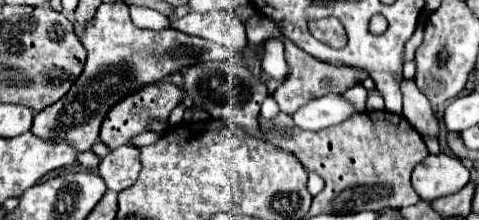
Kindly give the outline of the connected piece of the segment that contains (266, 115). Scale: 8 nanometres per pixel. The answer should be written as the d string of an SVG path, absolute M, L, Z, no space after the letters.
M268 97L268 99L262 103L260 117L262 117L264 121L272 121L272 119L274 119L272 115L276 115L276 113L278 113L278 105L276 105L276 101L274 101L272 97Z

